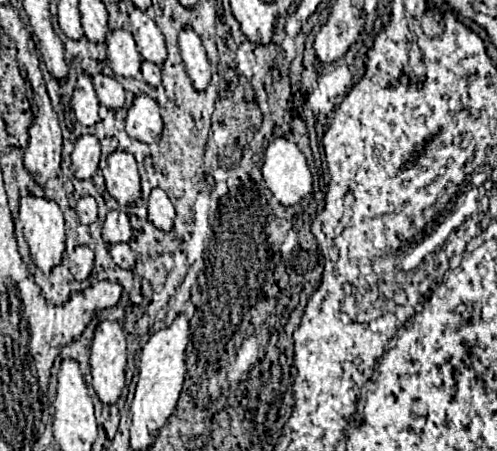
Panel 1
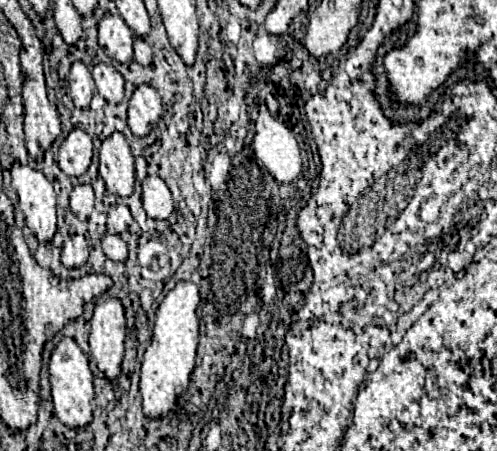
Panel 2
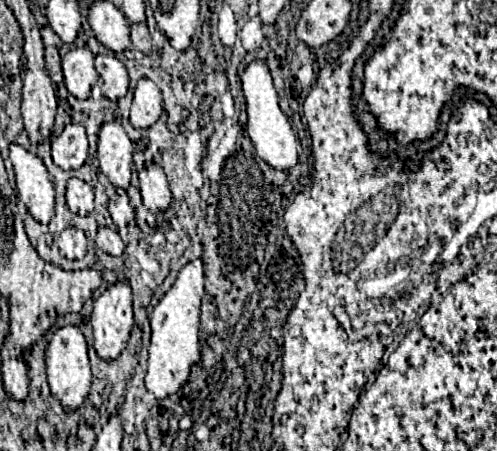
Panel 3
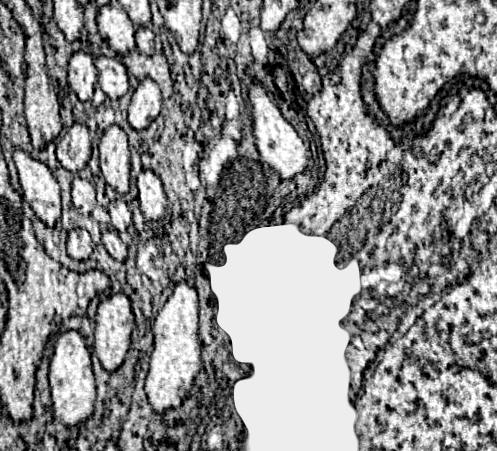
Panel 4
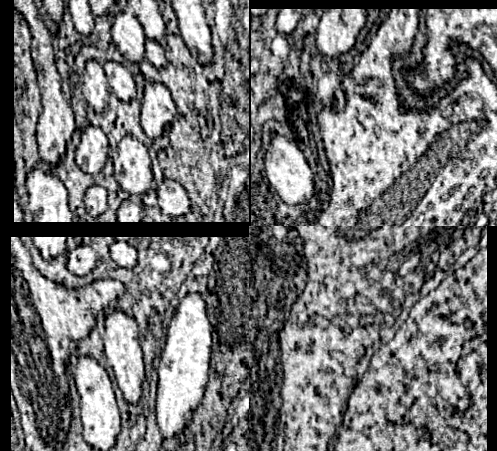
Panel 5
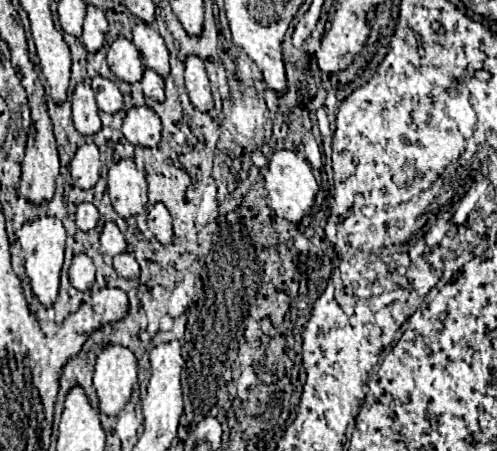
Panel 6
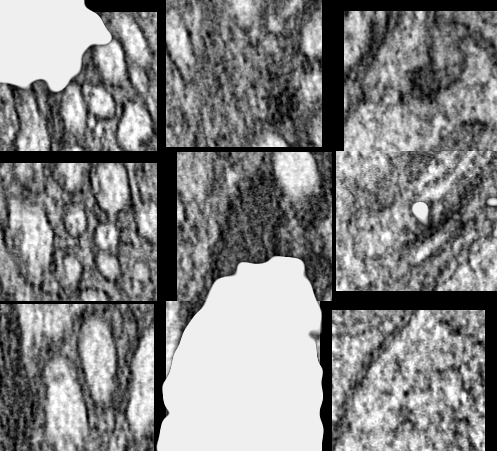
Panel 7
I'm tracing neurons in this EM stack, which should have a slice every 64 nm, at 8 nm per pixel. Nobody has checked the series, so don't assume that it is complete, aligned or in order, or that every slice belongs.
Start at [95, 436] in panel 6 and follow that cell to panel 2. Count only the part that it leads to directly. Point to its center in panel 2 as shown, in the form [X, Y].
[73, 398]

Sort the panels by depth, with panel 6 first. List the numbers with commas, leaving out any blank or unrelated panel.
6, 1, 7, 5, 2, 4, 3

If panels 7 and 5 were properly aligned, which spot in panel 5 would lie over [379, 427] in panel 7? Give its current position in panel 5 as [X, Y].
[379, 423]

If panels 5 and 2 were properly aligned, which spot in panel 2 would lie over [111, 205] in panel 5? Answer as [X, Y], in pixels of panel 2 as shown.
[98, 211]

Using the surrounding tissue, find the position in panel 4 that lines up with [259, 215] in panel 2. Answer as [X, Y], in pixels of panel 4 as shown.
[254, 217]

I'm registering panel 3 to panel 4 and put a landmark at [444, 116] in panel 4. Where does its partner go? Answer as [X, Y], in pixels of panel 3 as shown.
[450, 119]

